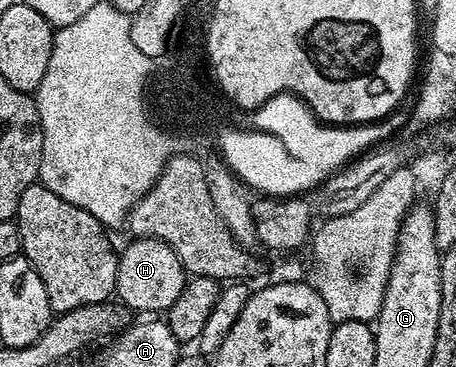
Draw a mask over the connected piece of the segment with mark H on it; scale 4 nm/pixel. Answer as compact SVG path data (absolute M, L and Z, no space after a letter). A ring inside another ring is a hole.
M130 238L125 248L120 248L117 256L117 285L115 295L133 313L165 313L183 293L187 282L185 266L167 245L158 239Z

